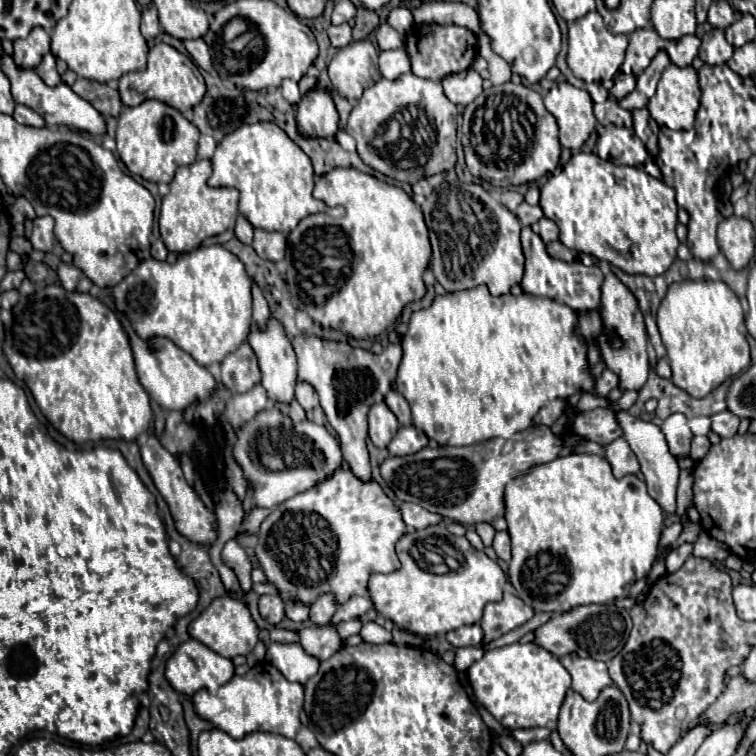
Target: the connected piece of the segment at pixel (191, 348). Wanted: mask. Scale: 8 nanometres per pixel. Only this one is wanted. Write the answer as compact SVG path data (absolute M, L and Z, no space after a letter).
M204 245L198 251L192 251L180 257L176 263L146 259L142 261L130 275L126 275L114 289L112 289L112 311L116 315L124 315L134 329L134 333L142 341L150 341L154 337L166 337L186 353L194 357L198 365L212 365L222 363L222 359L236 351L250 333L252 327L252 279L244 271L244 263L224 249L222 245Z

